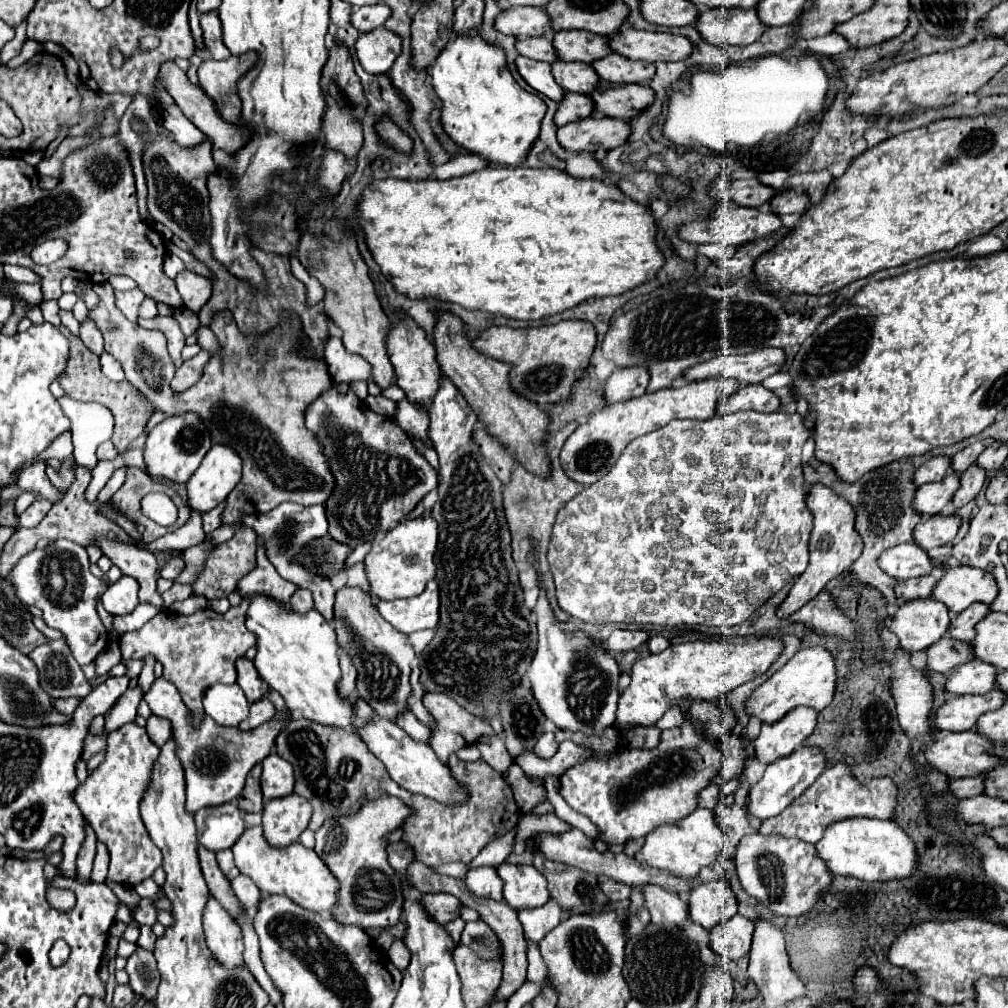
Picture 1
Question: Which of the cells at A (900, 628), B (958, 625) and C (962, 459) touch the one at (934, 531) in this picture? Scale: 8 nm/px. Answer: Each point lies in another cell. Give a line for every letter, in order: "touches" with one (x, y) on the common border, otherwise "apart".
A: apart
B: apart
C: apart

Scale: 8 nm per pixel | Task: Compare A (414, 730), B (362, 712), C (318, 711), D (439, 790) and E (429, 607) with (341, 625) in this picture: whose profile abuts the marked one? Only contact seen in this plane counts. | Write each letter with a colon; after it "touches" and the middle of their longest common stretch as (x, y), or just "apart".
A: touches (400, 713)
B: touches (368, 703)
C: touches (335, 634)
D: touches (384, 717)
E: touches (389, 622)

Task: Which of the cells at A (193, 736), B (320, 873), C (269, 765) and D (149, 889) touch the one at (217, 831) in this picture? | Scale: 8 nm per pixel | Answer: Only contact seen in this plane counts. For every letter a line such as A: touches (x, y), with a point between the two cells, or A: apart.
A: touches (211, 805)
B: touches (238, 837)
C: apart
D: apart

